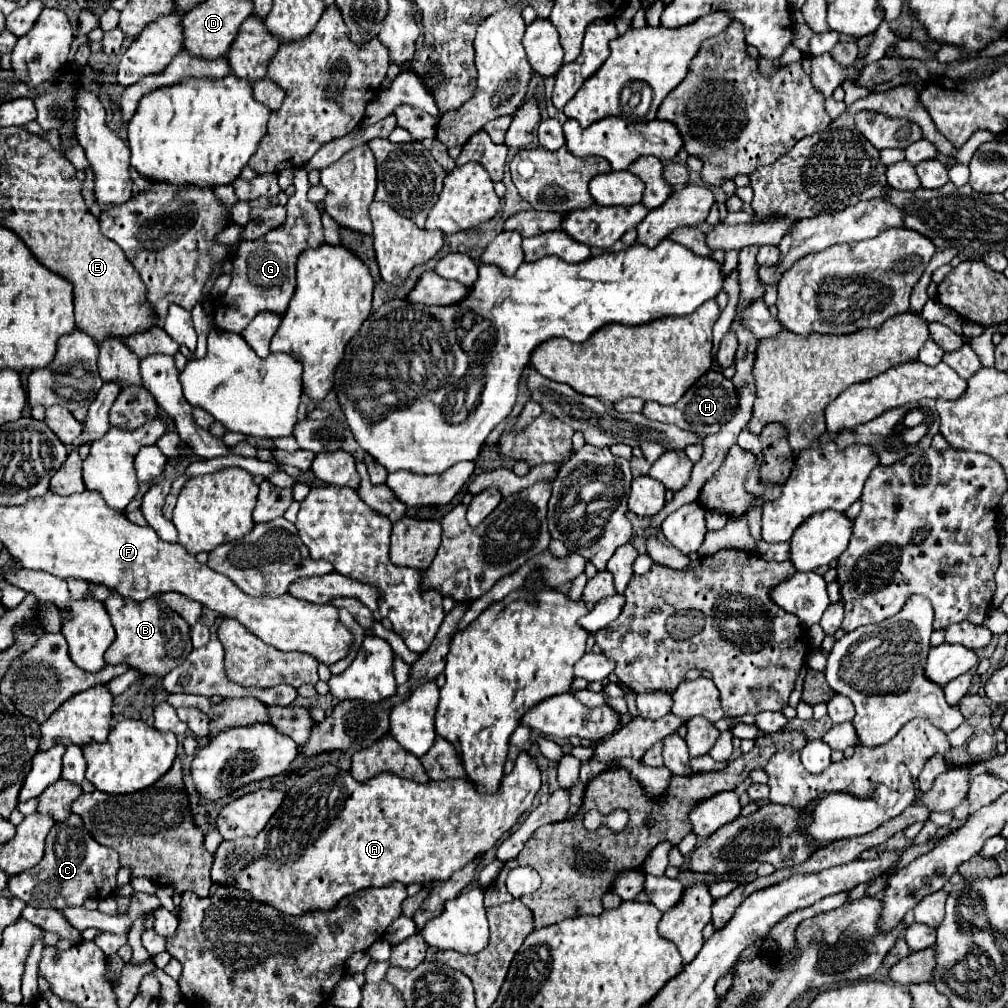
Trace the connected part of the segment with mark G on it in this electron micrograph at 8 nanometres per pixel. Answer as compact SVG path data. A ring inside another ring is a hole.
M304 168L294 170L294 186L296 194L288 198L286 210L286 222L268 234L264 234L258 240L240 240L234 256L232 256L232 284L228 292L218 298L216 308L214 308L214 324L220 330L226 332L236 332L244 330L248 322L258 312L278 312L284 314L288 308L290 298L294 296L296 288L296 256L306 250L306 248L316 248L324 242L322 236L322 222L320 222L320 210L316 204L308 202L306 192L310 188L308 184L308 174Z

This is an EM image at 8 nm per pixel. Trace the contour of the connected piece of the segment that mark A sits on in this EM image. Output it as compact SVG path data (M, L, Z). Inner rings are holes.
M524 752L516 758L510 776L504 776L494 794L476 790L470 780L430 780L418 784L400 778L392 772L382 772L374 778L358 782L350 772L332 762L324 762L304 776L286 792L280 810L270 818L254 838L224 840L212 864L212 882L232 884L248 890L254 900L268 902L280 912L298 916L310 910L330 910L344 896L370 886L388 886L390 882L426 884L430 880L446 880L452 872L466 866L480 852L490 850L532 806L532 800L542 784L540 766Z

